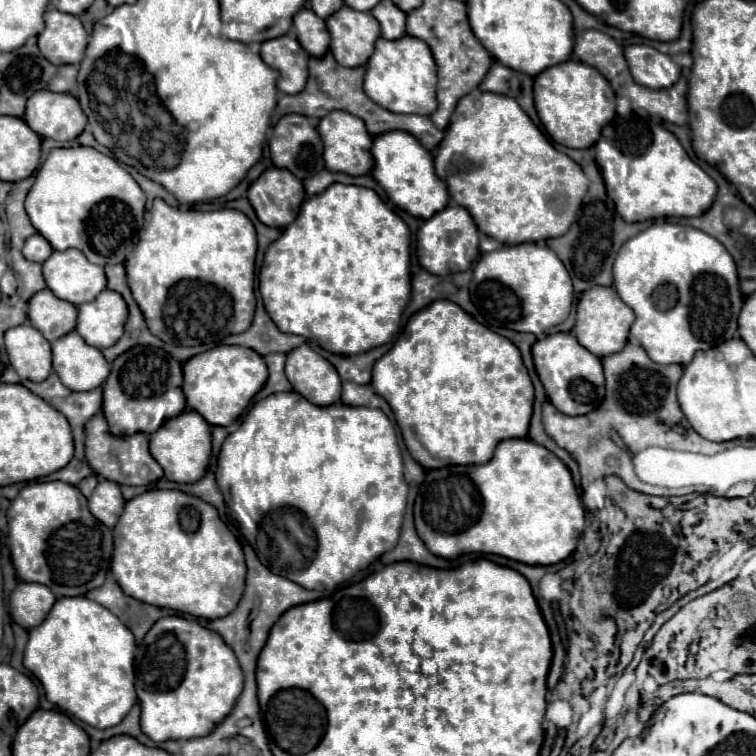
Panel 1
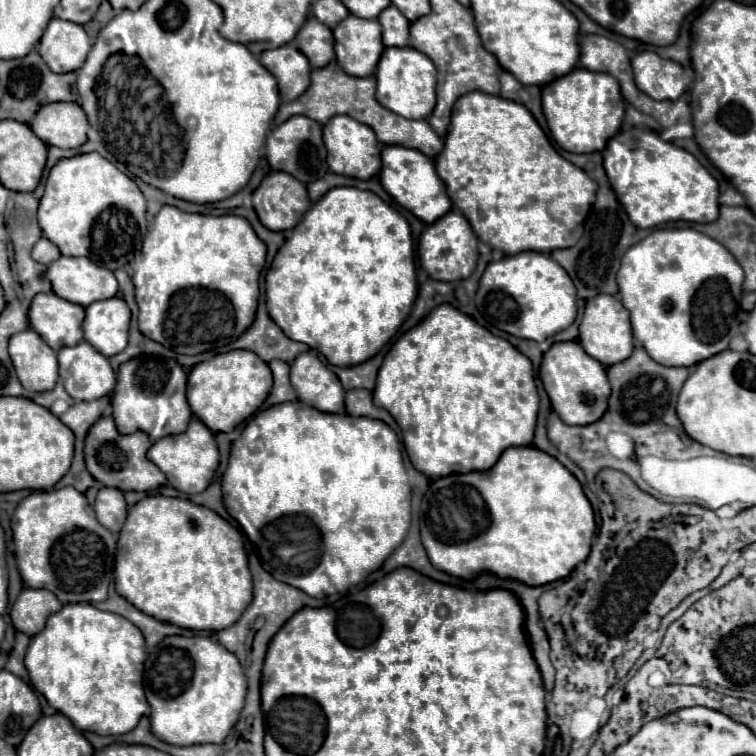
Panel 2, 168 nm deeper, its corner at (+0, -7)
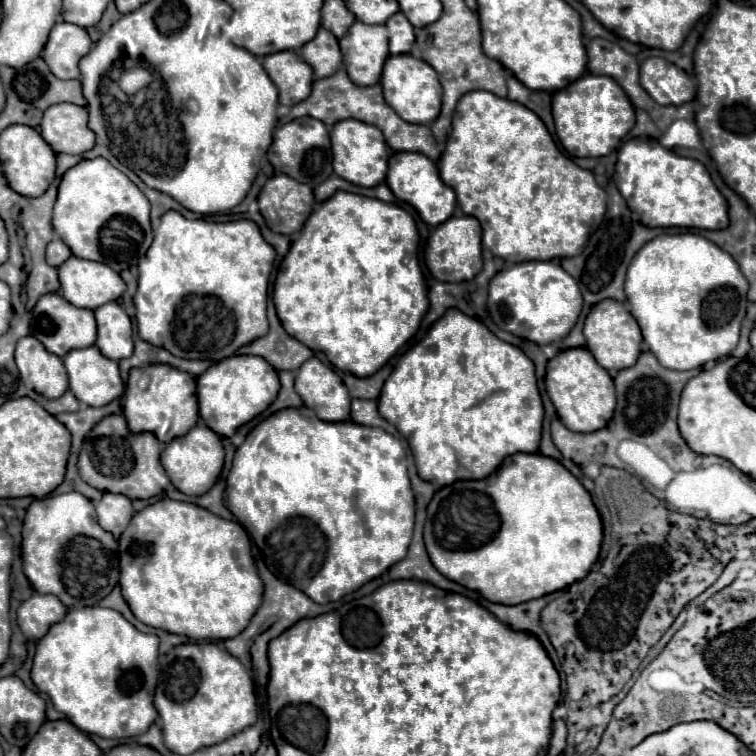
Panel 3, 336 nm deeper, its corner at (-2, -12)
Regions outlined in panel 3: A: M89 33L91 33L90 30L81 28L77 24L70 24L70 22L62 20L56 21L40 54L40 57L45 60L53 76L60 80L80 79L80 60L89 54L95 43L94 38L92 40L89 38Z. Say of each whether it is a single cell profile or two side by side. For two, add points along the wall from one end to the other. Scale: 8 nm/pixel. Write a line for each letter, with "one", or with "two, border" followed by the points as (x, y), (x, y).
A: one

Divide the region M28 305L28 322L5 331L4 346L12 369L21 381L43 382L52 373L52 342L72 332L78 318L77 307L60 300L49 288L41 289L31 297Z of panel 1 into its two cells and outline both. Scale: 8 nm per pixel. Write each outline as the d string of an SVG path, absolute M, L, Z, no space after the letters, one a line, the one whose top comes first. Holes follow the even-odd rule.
M49 288L41 289L31 297L28 305L28 322L52 343L72 332L78 318L77 307L60 300Z
M31 323L5 331L4 346L21 381L43 382L52 373L52 343Z

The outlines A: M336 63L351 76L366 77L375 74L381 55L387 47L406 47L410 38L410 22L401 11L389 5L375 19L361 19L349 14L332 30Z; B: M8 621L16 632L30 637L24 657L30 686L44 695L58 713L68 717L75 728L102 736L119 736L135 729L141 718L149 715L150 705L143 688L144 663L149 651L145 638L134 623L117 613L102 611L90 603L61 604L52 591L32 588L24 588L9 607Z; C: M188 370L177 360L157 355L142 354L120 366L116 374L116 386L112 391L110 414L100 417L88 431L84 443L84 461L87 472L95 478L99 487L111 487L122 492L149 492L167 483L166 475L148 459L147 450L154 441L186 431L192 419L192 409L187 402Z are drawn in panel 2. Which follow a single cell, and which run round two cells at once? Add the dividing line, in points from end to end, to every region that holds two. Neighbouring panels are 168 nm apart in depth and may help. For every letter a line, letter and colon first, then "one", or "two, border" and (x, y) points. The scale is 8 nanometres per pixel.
A: two, border (376, 18), (381, 25), (381, 40), (385, 47)
B: two, border (63, 604), (46, 619), (44, 626), (30, 638)
C: two, border (109, 414), (113, 417), (116, 428), (123, 434), (142, 430), (152, 441)

